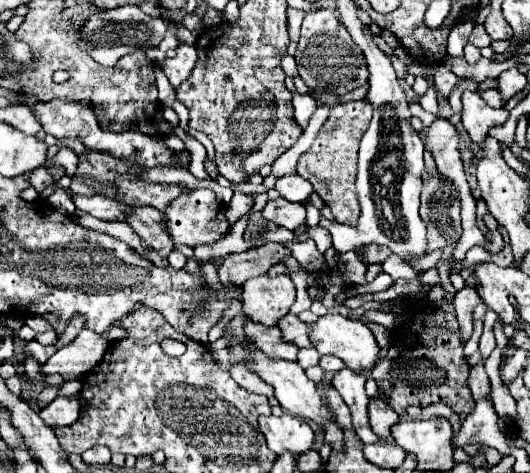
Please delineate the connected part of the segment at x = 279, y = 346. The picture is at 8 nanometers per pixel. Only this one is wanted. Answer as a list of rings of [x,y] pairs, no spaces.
[[[247,320],[245,326],[247,326],[247,336],[253,338],[255,346],[261,348],[267,356],[275,356],[275,358],[283,358],[283,360],[297,360],[299,348],[291,342],[285,342],[283,334],[277,326],[263,328],[251,320]]]

